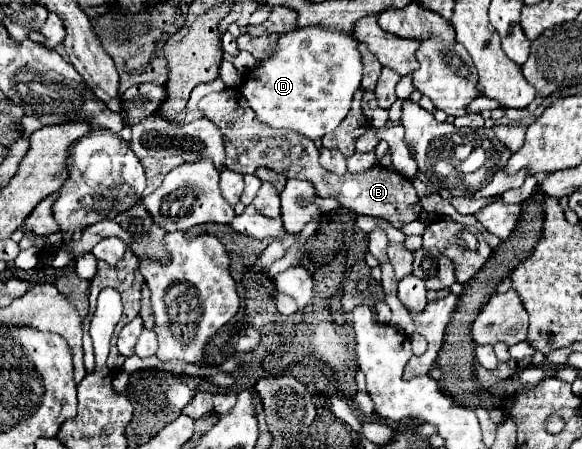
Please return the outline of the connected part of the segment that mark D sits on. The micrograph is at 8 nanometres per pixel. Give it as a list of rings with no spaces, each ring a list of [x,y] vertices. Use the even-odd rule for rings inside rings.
[[[314,25],[282,33],[272,47],[272,55],[260,59],[244,75],[240,93],[262,123],[274,129],[292,129],[308,139],[320,139],[342,123],[360,81],[358,41],[352,35]]]

